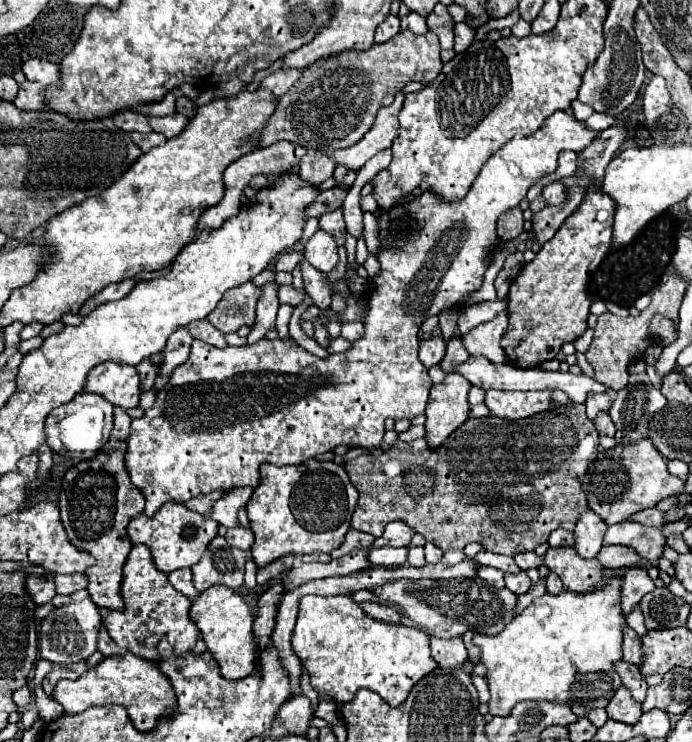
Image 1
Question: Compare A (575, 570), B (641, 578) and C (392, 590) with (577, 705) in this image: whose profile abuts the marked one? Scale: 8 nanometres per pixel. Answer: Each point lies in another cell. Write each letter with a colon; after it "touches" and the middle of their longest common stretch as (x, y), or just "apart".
A: touches (584, 592)
B: touches (620, 598)
C: touches (496, 633)

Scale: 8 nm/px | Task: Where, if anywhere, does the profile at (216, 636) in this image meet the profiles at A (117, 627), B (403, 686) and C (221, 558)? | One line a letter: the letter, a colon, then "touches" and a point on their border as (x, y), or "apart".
A: touches (192, 619)
B: apart
C: touches (222, 584)

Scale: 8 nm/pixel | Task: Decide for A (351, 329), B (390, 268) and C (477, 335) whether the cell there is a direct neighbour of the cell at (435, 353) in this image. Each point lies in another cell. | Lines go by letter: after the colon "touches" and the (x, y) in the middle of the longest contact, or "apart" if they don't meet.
A: apart
B: touches (419, 358)
C: apart

